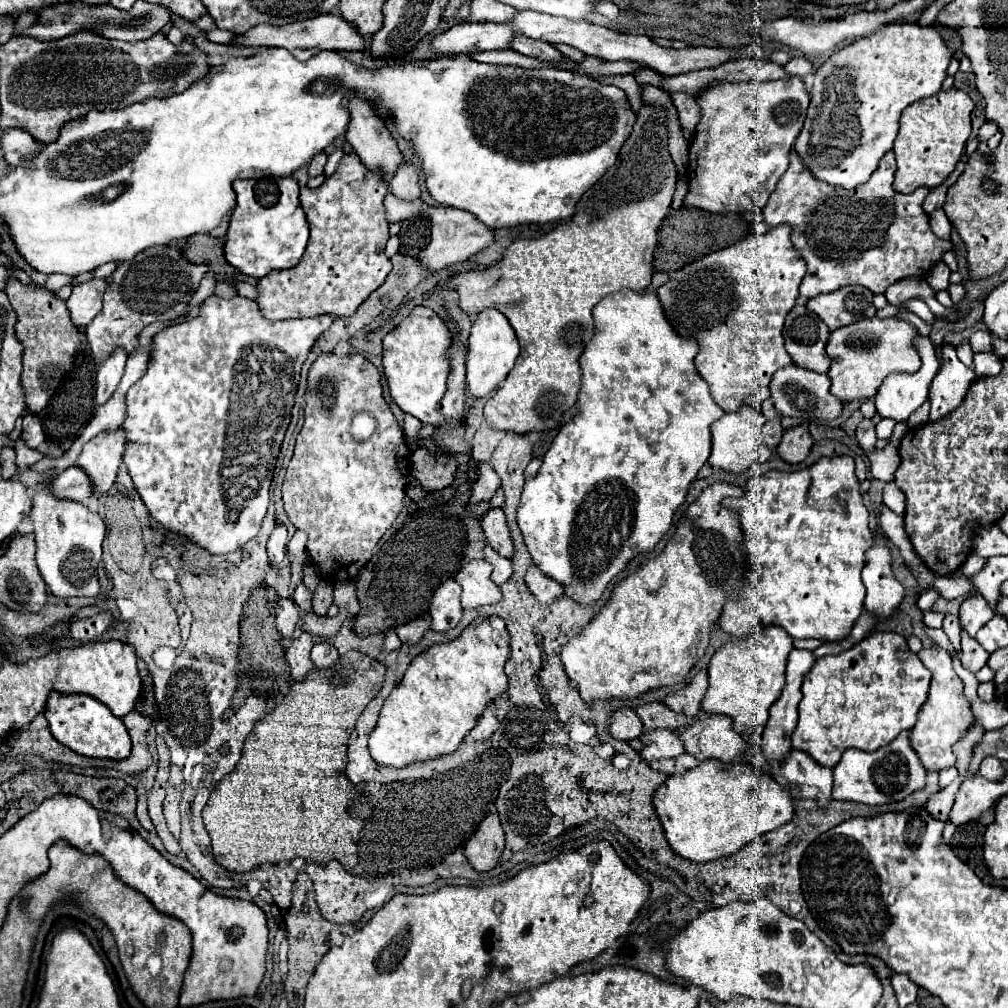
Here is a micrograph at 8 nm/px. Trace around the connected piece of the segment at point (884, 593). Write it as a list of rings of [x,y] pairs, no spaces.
[[[884,532],[874,534],[874,544],[866,550],[866,566],[862,570],[862,582],[866,586],[864,606],[880,620],[888,618],[902,602],[906,590],[892,574],[892,550]]]

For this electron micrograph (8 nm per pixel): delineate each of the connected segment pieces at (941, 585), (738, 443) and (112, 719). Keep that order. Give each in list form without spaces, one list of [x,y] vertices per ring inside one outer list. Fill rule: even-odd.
[[[940,576],[940,578],[936,580],[934,588],[938,588],[940,594],[942,594],[944,598],[948,598],[948,600],[958,598],[958,596],[964,596],[964,594],[978,594],[974,588],[970,588],[970,584],[966,584],[964,578],[958,580],[958,582],[954,582],[954,580],[948,580],[946,576]]]
[[[740,406],[736,412],[724,414],[720,420],[712,424],[712,452],[708,462],[716,468],[740,474],[746,468],[750,468],[754,462],[766,462],[770,458],[770,450],[762,440],[762,426],[764,416],[754,406]]]
[[[50,692],[46,704],[46,720],[52,736],[70,750],[90,758],[124,760],[130,756],[130,736],[120,718],[116,718],[104,704],[86,694],[58,694]]]

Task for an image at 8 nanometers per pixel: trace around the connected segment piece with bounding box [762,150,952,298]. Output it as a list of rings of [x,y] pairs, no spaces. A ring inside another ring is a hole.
[[[790,150],[788,160],[790,166],[768,204],[762,208],[762,216],[772,228],[778,224],[792,226],[792,244],[806,262],[800,296],[814,298],[822,292],[854,284],[860,284],[874,294],[882,294],[890,284],[902,278],[924,278],[930,268],[940,262],[942,252],[952,248],[950,242],[932,234],[928,214],[922,210],[922,202],[930,188],[918,188],[912,194],[894,190],[896,162],[892,150],[882,156],[872,178],[854,190],[820,182],[802,164],[796,150]]]

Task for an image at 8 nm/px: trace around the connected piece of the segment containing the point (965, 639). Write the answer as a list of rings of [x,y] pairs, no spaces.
[[[962,632],[962,652],[960,652],[960,662],[968,672],[978,672],[986,660],[988,660],[988,652],[978,644],[976,638],[968,636],[968,632]]]

